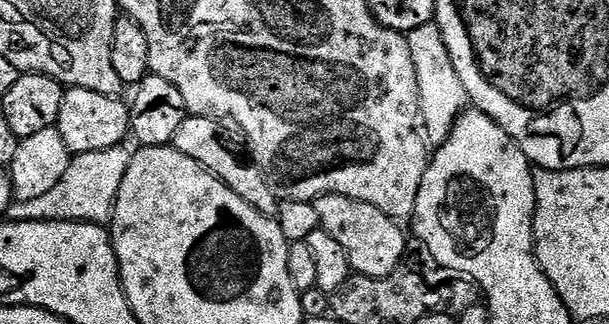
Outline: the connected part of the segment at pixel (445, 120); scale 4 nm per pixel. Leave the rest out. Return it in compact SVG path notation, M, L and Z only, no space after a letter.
M432 22L421 26L406 33L406 38L409 42L409 50L413 53L413 64L417 66L417 84L421 90L425 136L432 145L438 146L445 143L455 121L468 107L467 91L465 86L461 86L461 78L457 78L457 70L453 68L453 58L449 58L449 50L445 46L445 38L438 24Z

